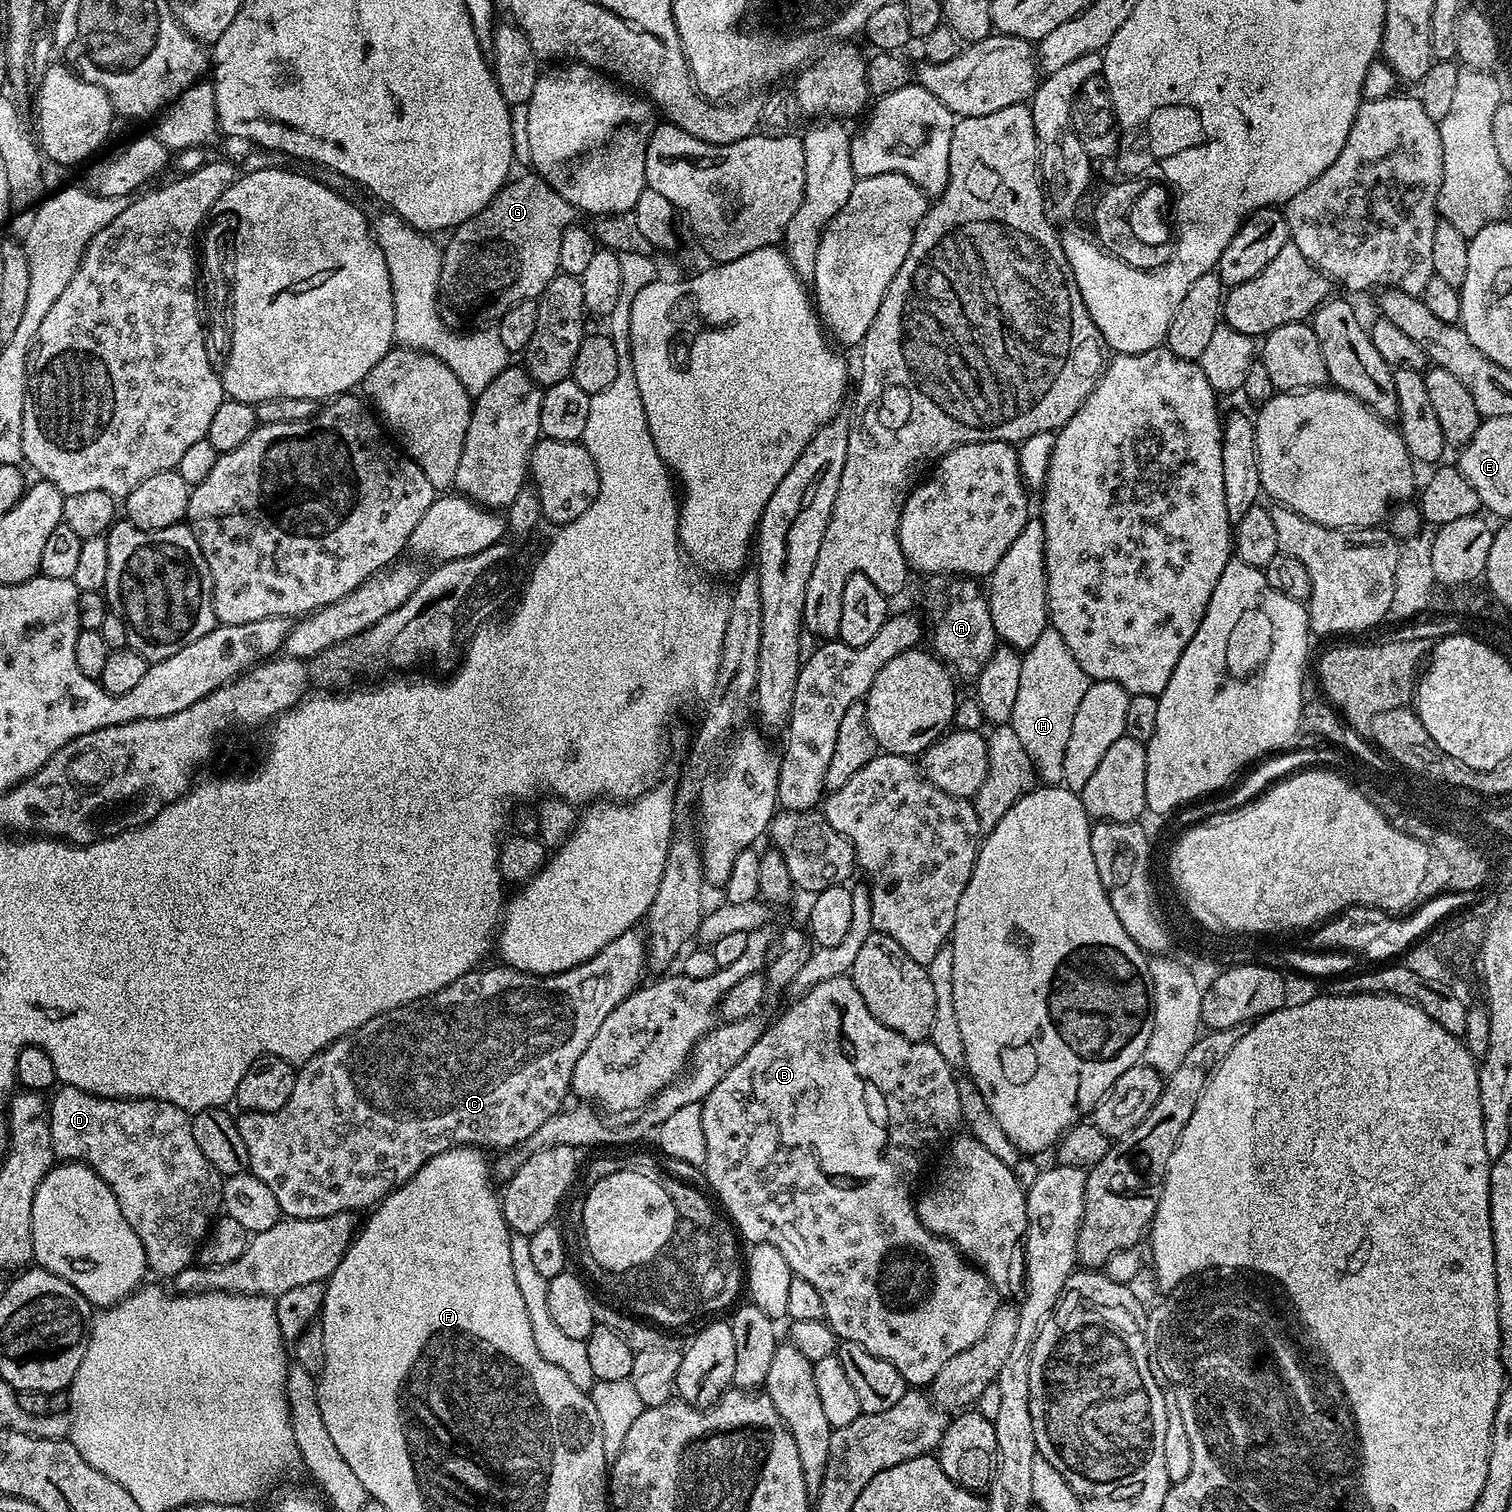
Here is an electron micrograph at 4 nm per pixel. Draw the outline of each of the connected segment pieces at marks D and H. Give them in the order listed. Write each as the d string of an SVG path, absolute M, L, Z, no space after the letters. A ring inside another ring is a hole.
M66 1084L51 1093L48 1125L57 1161L81 1160L85 1169L96 1172L98 1178L114 1190L114 1198L118 1198L118 1206L122 1206L122 1215L146 1250L148 1267L153 1273L171 1278L193 1267L208 1229L222 1212L222 1177L210 1162L206 1162L206 1154L198 1150L189 1113L170 1102L111 1100L86 1094Z
M1048 627L1034 642L1034 646L1025 649L1022 654L1022 675L1018 678L1018 698L1014 701L1014 714L1010 721L1023 749L1030 756L1039 783L1044 786L1060 786L1064 783L1062 774L1062 757L1066 755L1066 741L1070 738L1070 726L1074 726L1074 714L1078 714L1078 705L1086 694L1090 681L1087 674L1074 662L1070 646L1066 646L1062 634Z

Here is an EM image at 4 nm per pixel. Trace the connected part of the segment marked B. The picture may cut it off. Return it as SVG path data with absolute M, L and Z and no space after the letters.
M848 976L826 978L826 982L818 982L818 986L797 995L795 999L773 1024L769 1023L765 1027L758 1042L746 1050L746 1058L742 1058L742 1062L738 1062L738 1066L734 1066L734 1070L730 1070L730 1074L718 1082L718 1086L714 1086L714 1090L710 1090L708 1097L700 1104L702 1130L706 1133L706 1162L702 1169L707 1176L707 1187L716 1191L717 1198L724 1203L723 1211L730 1217L735 1231L743 1239L745 1236L749 1245L774 1246L774 1250L786 1258L792 1275L806 1278L806 1282L818 1290L818 1295L822 1297L824 1320L840 1340L858 1342L858 1346L870 1350L870 1354L893 1364L898 1374L902 1374L905 1385L931 1385L938 1370L942 1370L950 1358L974 1346L974 1342L986 1334L990 1318L994 1318L996 1309L1002 1304L1002 1300L996 1297L997 1285L979 1267L973 1266L961 1256L949 1240L943 1236L934 1236L930 1230L926 1230L926 1226L922 1226L916 1213L914 1192L912 1196L912 1183L924 1168L924 1155L931 1150L932 1144L939 1140L947 1141L957 1131L955 1128L961 1127L957 1073L946 1062L946 1058L934 1050L931 1042L907 1040L902 1038L902 1034L882 1026L882 1022L878 1022L878 1018L866 1010L862 994L858 994L854 982Z

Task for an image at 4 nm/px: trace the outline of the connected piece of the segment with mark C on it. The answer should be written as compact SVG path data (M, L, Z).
M639 931L624 932L618 938L614 938L614 942L610 942L602 950L598 950L598 954L594 954L594 958L590 958L586 962L582 962L578 966L574 966L565 972L558 974L550 974L549 976L532 976L528 972L519 972L516 968L507 966L499 966L500 968L484 968L473 970L462 974L462 978L458 978L454 982L450 982L450 986L446 986L442 990L438 990L434 994L424 996L420 1000L415 1000L409 1004L398 1006L389 1012L378 1014L374 1018L370 1018L370 1022L366 1022L362 1027L354 1029L350 1034L346 1034L342 1038L338 1038L330 1046L326 1046L318 1054L314 1054L314 1058L310 1058L305 1064L299 1065L296 1081L294 1082L294 1090L290 1090L290 1098L286 1098L286 1106L282 1106L282 1110L277 1112L246 1112L241 1111L236 1116L236 1125L238 1126L238 1134L242 1134L242 1142L246 1142L246 1154L248 1155L248 1167L253 1176L262 1178L262 1182L266 1182L266 1186L270 1186L270 1190L274 1193L274 1198L278 1198L278 1206L281 1213L288 1218L326 1218L330 1214L338 1214L339 1212L356 1212L371 1209L388 1197L391 1192L396 1192L403 1184L409 1180L414 1174L418 1174L418 1170L430 1158L434 1158L438 1154L442 1154L451 1148L466 1148L469 1146L479 1146L481 1149L500 1148L496 1150L511 1150L530 1138L530 1134L534 1134L534 1130L538 1130L538 1126L542 1126L542 1122L546 1122L546 1118L550 1118L556 1112L561 1111L565 1107L566 1101L569 1099L570 1087L572 1084L572 1074L574 1072L574 1062L578 1062L578 1058L582 1058L582 1050L586 1050L586 1046L590 1046L590 1038L594 1038L594 1034L598 1034L598 1026L602 1026L602 1022L606 1022L606 1018L610 1014L610 1010L614 1010L622 1003L631 992L636 991L641 983L640 975L646 971L646 953L645 953L645 937Z

